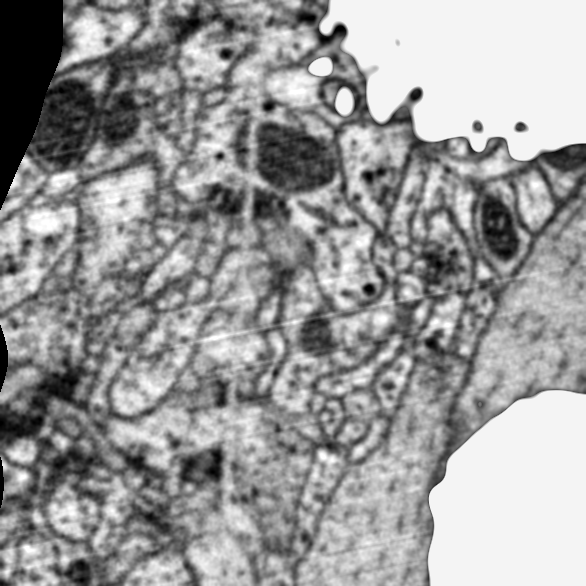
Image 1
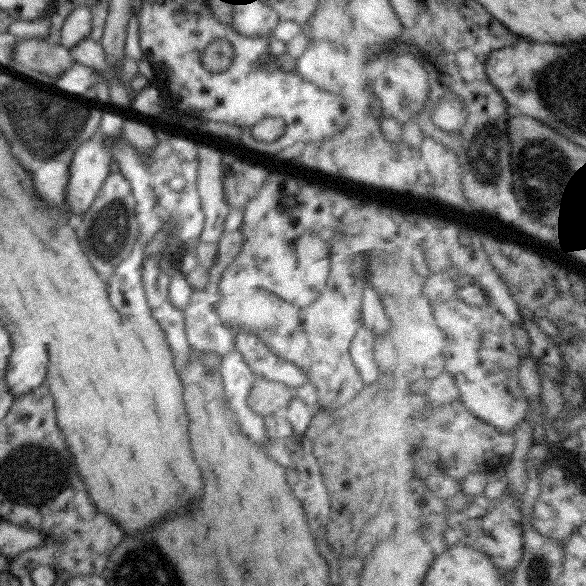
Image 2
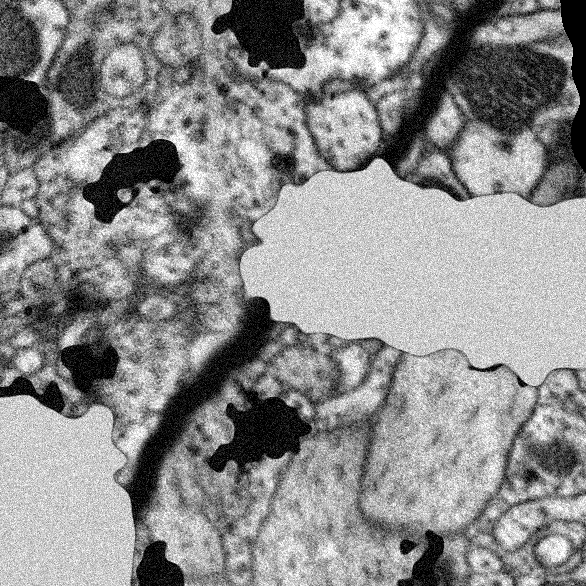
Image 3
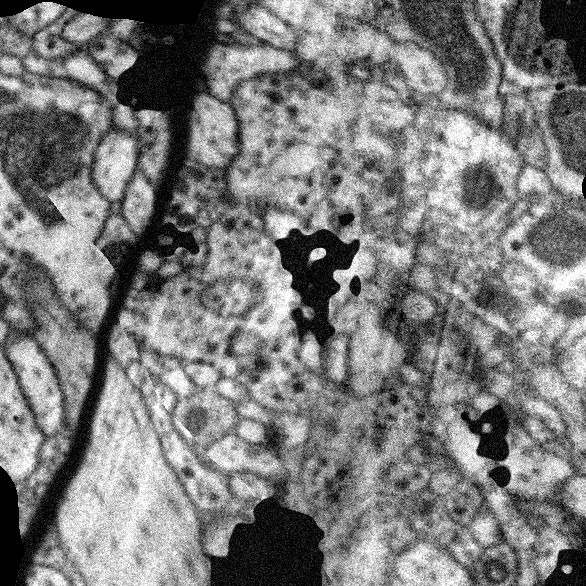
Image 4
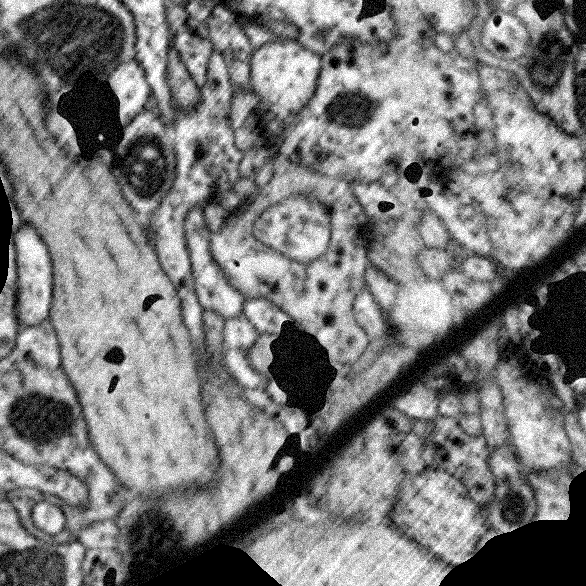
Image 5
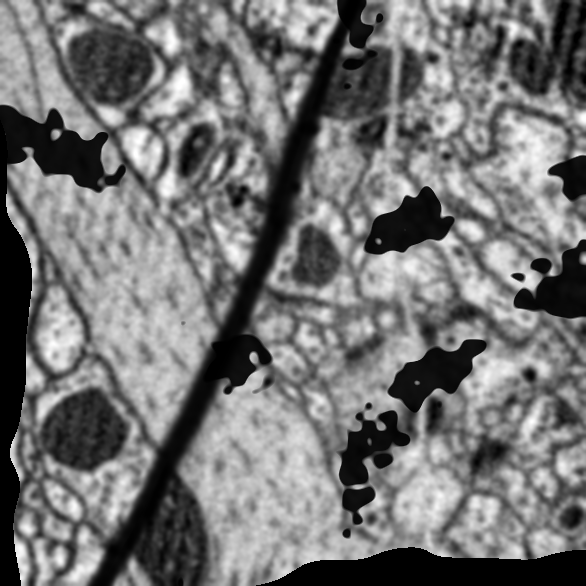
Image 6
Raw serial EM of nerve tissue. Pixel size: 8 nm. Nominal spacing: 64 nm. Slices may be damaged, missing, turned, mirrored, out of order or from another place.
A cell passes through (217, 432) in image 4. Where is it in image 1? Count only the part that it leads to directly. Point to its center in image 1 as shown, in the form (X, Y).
(363, 406)

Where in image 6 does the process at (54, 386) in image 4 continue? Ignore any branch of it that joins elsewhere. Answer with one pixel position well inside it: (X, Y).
(58, 338)

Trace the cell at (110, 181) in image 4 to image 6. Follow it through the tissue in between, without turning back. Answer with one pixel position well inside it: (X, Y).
(143, 146)

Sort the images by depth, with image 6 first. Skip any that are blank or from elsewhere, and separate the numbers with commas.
6, 1, 2, 5, 3, 4

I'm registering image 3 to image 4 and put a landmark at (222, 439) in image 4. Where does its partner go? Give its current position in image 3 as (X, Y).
(299, 400)

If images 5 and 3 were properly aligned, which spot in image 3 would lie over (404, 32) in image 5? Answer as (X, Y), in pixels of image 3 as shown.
(215, 78)

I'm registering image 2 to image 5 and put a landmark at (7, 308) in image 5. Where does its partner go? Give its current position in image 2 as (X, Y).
(3, 372)

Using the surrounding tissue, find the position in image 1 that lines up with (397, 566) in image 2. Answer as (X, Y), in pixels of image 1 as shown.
(225, 564)

